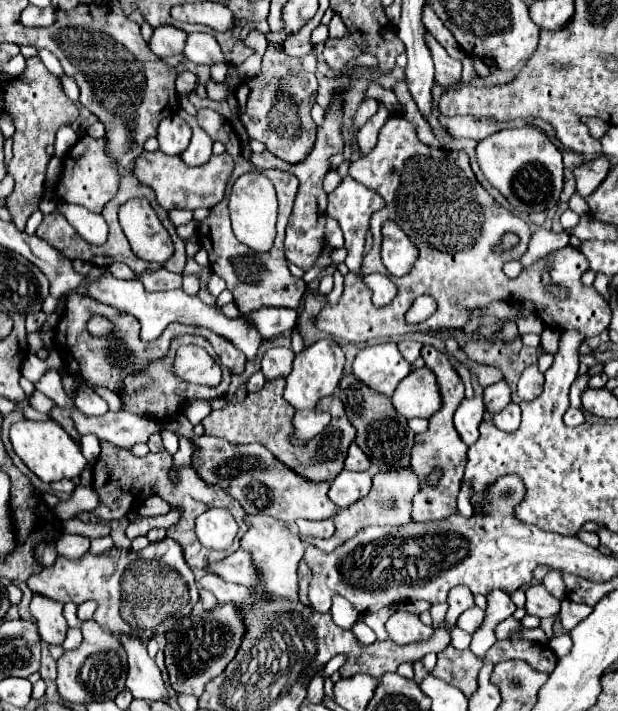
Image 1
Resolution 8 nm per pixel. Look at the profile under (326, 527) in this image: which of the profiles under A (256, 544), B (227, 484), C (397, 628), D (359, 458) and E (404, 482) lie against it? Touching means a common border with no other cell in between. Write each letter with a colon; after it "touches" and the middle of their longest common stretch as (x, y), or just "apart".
A: touches (299, 534)
B: touches (312, 520)
C: apart
D: apart
E: touches (324, 538)

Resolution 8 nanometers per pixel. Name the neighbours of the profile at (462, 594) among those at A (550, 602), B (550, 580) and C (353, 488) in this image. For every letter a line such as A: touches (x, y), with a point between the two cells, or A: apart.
A: apart
B: apart
C: apart

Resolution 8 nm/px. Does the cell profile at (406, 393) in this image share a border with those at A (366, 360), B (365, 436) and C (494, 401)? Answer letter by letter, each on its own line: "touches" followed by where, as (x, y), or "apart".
A: touches (401, 381)
B: touches (396, 410)
C: apart

